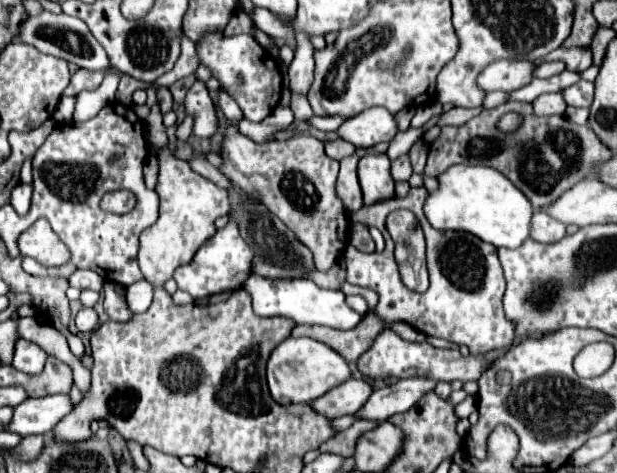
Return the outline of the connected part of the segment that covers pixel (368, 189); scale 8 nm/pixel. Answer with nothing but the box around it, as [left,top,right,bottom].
[359,152,395,204]

